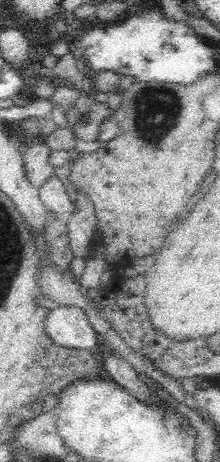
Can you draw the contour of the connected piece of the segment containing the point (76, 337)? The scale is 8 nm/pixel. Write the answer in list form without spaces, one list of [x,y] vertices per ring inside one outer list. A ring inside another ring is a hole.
[[[58,306],[47,313],[45,332],[63,347],[90,350],[99,344],[85,310],[77,306]]]

